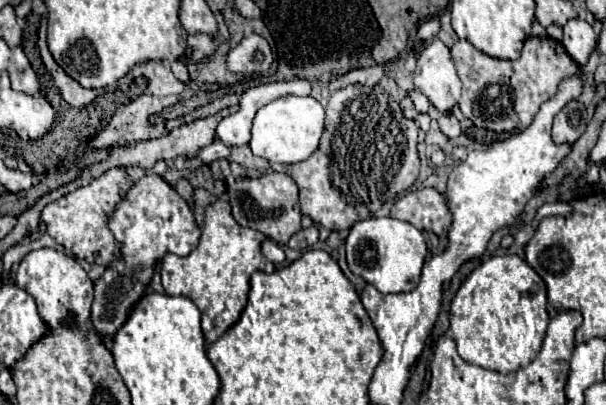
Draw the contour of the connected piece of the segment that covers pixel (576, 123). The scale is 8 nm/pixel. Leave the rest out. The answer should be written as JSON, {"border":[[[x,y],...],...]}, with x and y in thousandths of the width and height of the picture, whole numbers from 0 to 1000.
{"border":[[[944,247],[937,252],[934,262],[937,272],[931,277],[921,277],[917,291],[914,291],[914,316],[911,316],[911,341],[917,356],[944,356],[950,351],[964,321],[967,321],[967,306],[974,296],[970,277],[967,277],[967,262],[954,247]]]}

